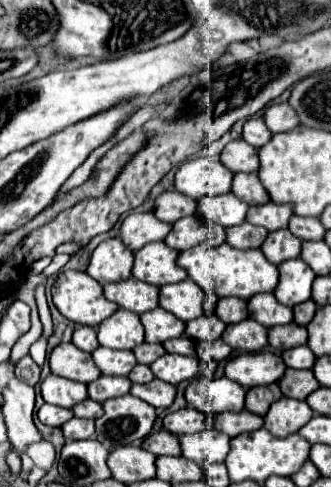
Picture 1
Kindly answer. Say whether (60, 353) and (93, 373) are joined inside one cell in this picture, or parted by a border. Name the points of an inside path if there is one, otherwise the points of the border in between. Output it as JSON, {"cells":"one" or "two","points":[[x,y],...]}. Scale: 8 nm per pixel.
{"cells":"one","points":[[72,365]]}

